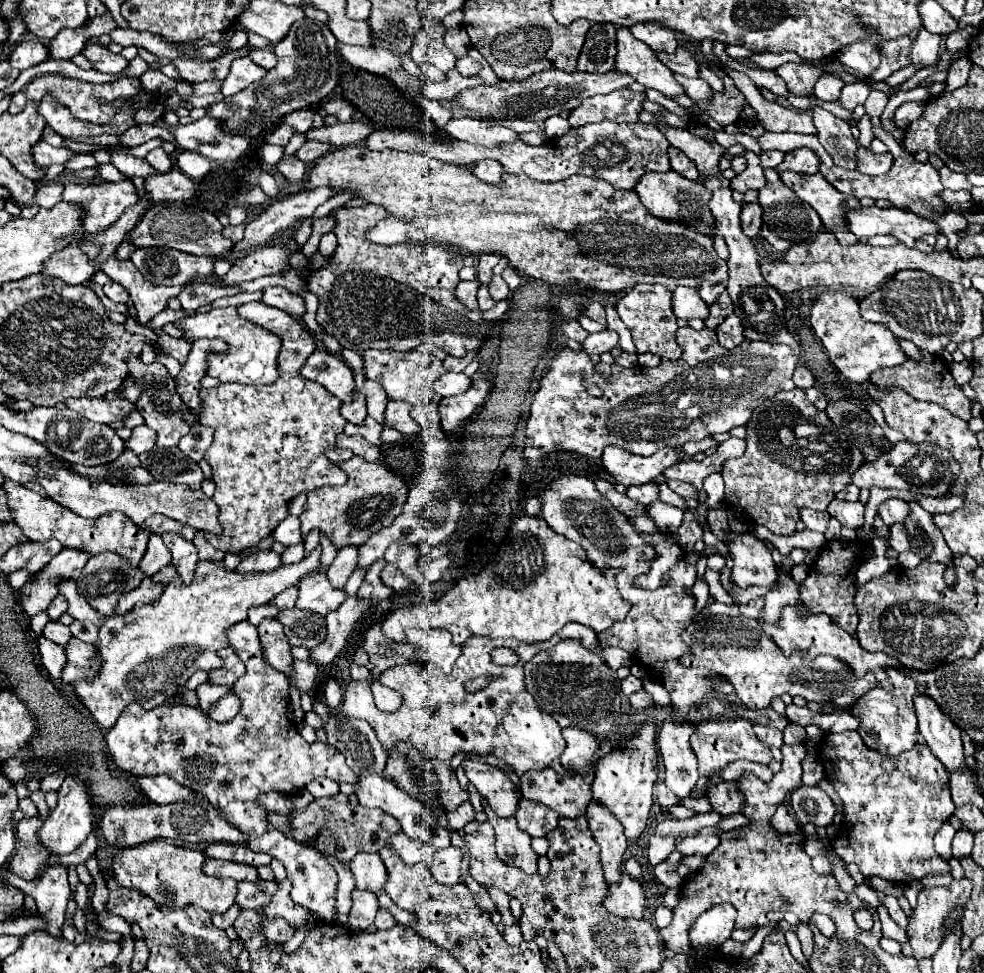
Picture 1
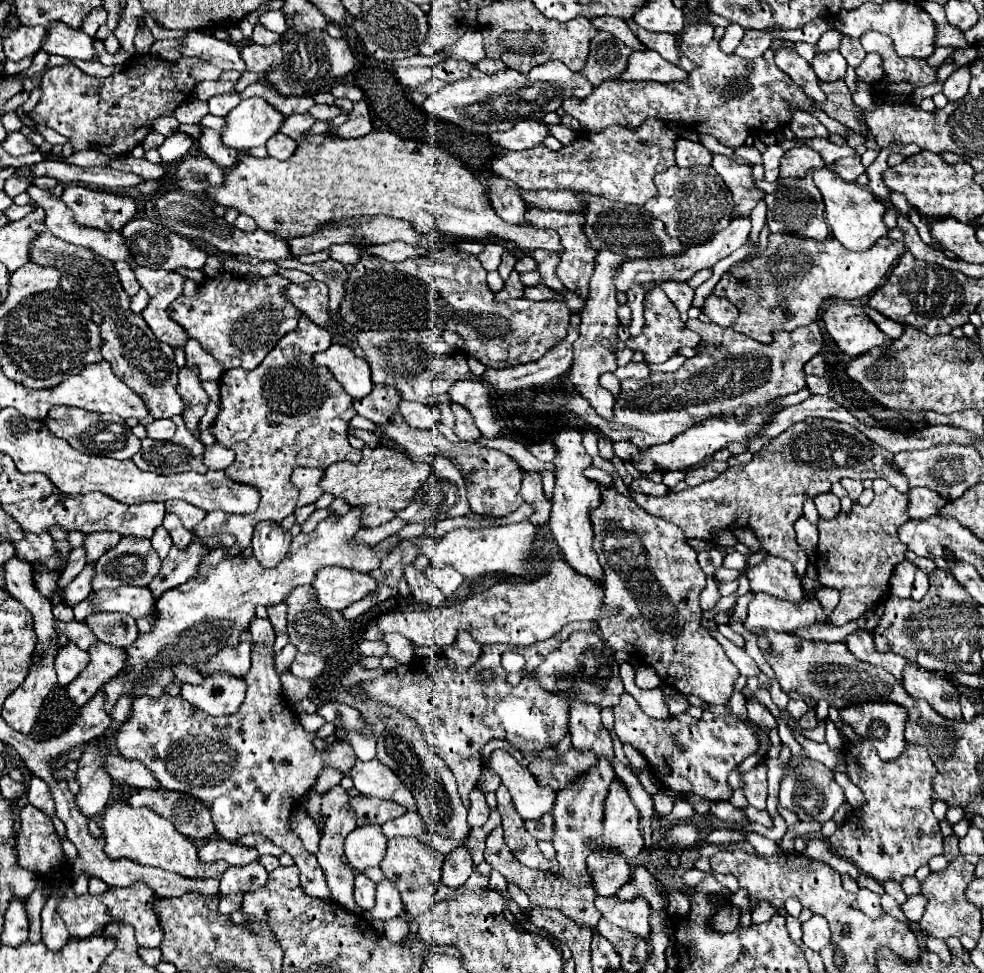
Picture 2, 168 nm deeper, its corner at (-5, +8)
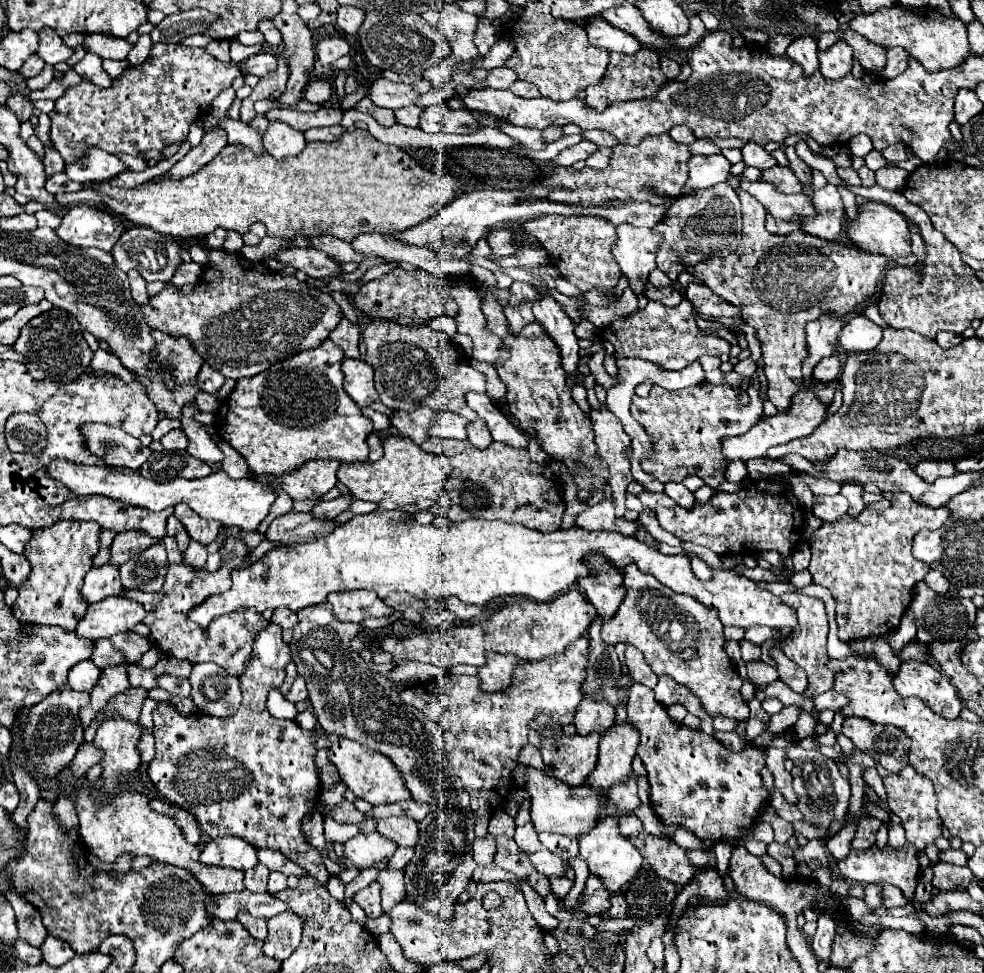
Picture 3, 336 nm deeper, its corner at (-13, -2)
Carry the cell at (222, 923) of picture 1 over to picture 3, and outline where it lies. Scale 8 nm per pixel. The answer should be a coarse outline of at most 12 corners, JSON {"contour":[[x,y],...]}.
{"contour":[[248,912],[236,918],[256,940],[266,940],[266,920]]}

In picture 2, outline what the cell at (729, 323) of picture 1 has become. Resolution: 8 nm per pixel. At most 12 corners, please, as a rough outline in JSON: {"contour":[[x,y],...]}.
{"contour":[[710,296],[704,314],[722,328],[736,322],[736,306]]}

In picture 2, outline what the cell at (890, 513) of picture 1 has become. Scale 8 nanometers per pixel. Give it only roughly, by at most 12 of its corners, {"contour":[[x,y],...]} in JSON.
{"contour":[[930,488],[908,492],[908,516],[930,518],[948,500]]}

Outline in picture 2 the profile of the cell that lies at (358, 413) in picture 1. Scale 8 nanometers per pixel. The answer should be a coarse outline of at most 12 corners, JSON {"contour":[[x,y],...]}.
{"contour":[[376,384],[354,410],[374,424],[388,424],[398,410],[396,388]]}

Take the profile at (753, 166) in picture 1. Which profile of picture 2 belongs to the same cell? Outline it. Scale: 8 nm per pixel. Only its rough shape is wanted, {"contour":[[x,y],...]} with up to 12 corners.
{"contour":[[768,146],[762,154],[764,180],[778,180],[778,162],[784,150]]}

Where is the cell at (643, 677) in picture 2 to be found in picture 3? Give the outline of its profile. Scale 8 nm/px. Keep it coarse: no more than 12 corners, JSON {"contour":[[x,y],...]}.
{"contour":[[662,676],[654,688],[662,706],[682,704],[714,734],[712,716],[700,706],[696,694]]}

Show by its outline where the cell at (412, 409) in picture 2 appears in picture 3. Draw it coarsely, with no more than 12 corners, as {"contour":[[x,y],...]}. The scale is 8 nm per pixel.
{"contour":[[440,412],[434,436],[466,440],[468,420],[460,414]]}

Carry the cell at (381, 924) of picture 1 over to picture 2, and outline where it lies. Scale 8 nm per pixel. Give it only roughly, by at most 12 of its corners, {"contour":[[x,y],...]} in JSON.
{"contour":[[394,884],[376,886],[376,906],[362,916],[390,920],[404,914],[404,904]]}

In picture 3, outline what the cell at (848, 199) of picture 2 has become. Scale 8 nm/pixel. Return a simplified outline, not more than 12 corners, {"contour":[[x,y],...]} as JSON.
{"contour":[[878,202],[860,206],[848,238],[890,260],[910,254],[906,218]]}

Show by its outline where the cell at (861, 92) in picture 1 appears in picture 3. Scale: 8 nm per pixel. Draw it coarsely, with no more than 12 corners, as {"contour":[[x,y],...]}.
{"contour":[[888,48],[882,78],[896,78],[908,66],[904,48]]}

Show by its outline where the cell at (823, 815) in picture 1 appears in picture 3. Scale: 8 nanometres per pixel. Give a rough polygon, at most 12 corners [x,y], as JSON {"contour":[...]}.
{"contour":[[792,742],[794,790],[804,820],[846,816],[850,784],[838,764]]}

